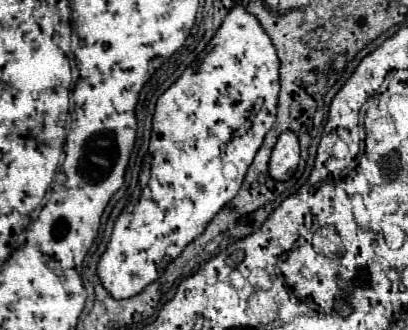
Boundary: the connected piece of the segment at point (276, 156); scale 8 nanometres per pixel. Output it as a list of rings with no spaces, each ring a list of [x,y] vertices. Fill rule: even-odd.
[[[283,132],[271,152],[269,174],[273,180],[285,182],[293,176],[299,164],[299,142],[293,132]]]

